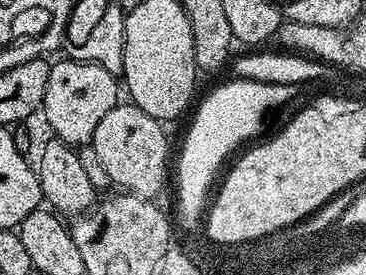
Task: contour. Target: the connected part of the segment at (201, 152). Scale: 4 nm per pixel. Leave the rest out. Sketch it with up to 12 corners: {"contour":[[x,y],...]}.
{"contour":[[227,79],[179,153],[178,215],[208,208],[213,171],[272,128],[296,86]]}

